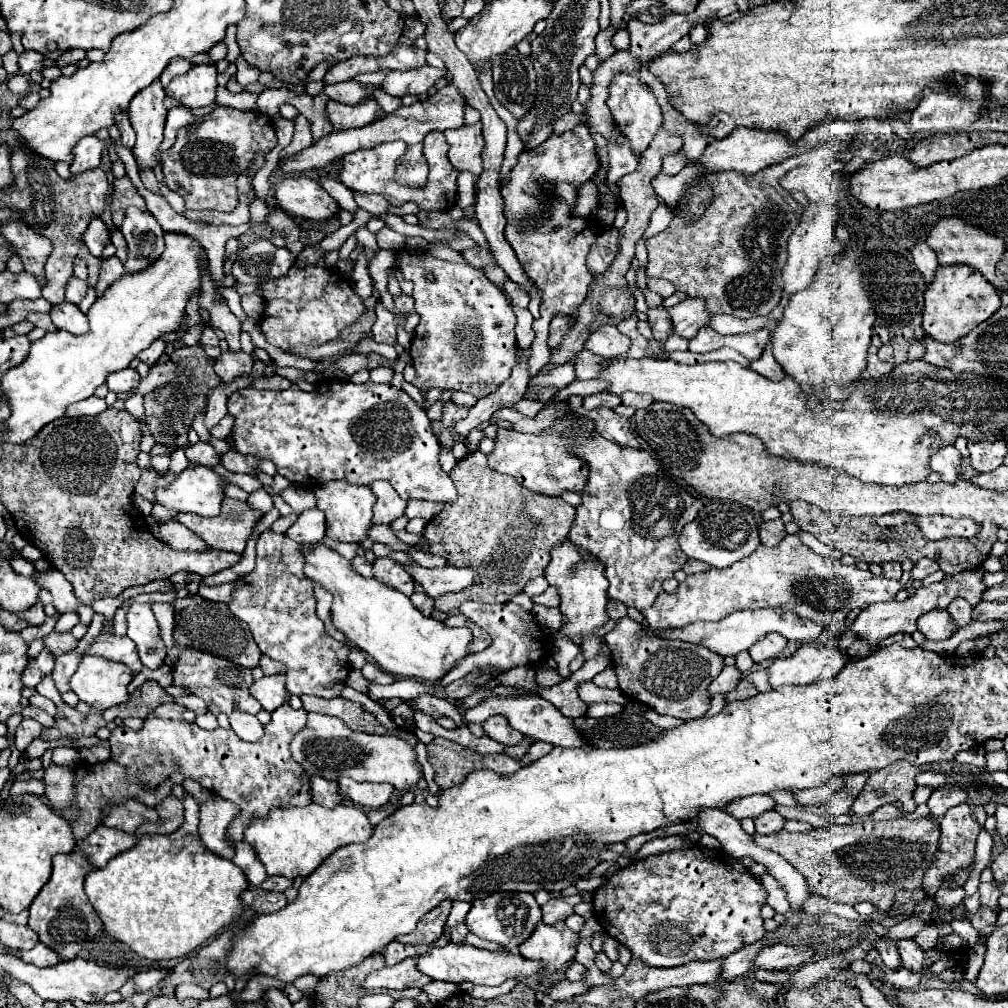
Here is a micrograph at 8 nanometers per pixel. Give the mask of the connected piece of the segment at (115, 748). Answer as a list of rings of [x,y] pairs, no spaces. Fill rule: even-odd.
[[[164,703],[164,705],[156,707],[156,711],[152,711],[146,717],[144,727],[138,733],[134,733],[132,729],[126,729],[126,727],[116,727],[112,731],[112,735],[110,735],[112,761],[122,763],[122,767],[126,767],[128,779],[132,779],[132,783],[140,783],[142,787],[156,789],[164,779],[170,777],[170,773],[174,771],[174,763],[176,763],[184,771],[184,777],[190,777],[190,779],[198,781],[204,789],[220,795],[226,801],[232,801],[240,809],[240,815],[248,817],[248,819],[266,817],[272,807],[294,807],[294,805],[304,807],[304,805],[312,803],[310,777],[290,755],[292,737],[306,725],[308,713],[304,709],[292,709],[288,703],[278,707],[272,713],[270,723],[264,725],[264,737],[256,743],[246,743],[246,741],[238,739],[238,735],[232,729],[216,727],[214,731],[204,731],[196,723],[186,723],[180,717],[182,711],[184,711],[184,707],[180,703]]]

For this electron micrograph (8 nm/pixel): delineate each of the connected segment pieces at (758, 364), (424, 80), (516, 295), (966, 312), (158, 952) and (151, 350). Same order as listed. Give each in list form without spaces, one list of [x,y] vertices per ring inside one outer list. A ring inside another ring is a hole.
[[[766,345],[766,349],[764,349],[764,353],[762,353],[762,357],[760,359],[756,359],[756,361],[752,361],[750,363],[750,367],[752,367],[752,371],[756,371],[756,373],[760,373],[760,375],[764,375],[764,377],[768,377],[768,379],[772,379],[772,381],[776,381],[776,379],[784,379],[784,369],[776,363],[776,359],[774,359],[774,355],[772,355],[772,347],[770,345]]]
[[[422,65],[412,71],[392,71],[384,79],[384,91],[394,97],[404,97],[408,93],[422,95],[434,87],[434,83],[446,75],[446,69],[436,69],[430,65]]]
[[[506,279],[504,289],[508,291],[508,295],[512,297],[512,303],[514,303],[516,307],[522,307],[522,309],[526,309],[526,307],[528,307],[530,297],[528,297],[528,293],[524,291],[524,287],[520,287],[518,283],[512,283],[512,279]]]
[[[968,265],[940,267],[934,281],[924,293],[924,313],[922,327],[928,337],[940,343],[956,343],[960,337],[968,335],[974,327],[990,319],[1000,309],[1000,295],[976,269]]]
[[[184,795],[182,803],[186,807],[186,821],[178,831],[170,835],[142,835],[136,847],[120,853],[108,861],[106,867],[94,869],[86,875],[84,881],[86,895],[100,915],[104,931],[150,961],[184,957],[188,951],[216,935],[222,927],[236,921],[242,915],[240,893],[248,889],[248,881],[244,879],[240,867],[228,859],[218,857],[202,843],[198,835],[200,807],[196,801],[190,795]]]
[[[156,339],[148,349],[144,349],[140,355],[138,355],[138,359],[142,361],[142,363],[146,363],[148,367],[152,367],[154,363],[158,363],[160,361],[160,357],[166,353],[166,341],[162,341],[162,339]]]

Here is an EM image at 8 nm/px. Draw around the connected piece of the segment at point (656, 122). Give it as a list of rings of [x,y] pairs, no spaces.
[[[620,73],[620,75],[614,77],[614,81],[610,85],[608,107],[612,111],[612,117],[618,125],[618,129],[628,137],[628,141],[632,145],[632,151],[640,157],[642,151],[648,147],[648,143],[654,139],[658,127],[662,125],[662,111],[656,103],[656,97],[654,97],[652,89],[648,85],[644,85],[636,75]]]

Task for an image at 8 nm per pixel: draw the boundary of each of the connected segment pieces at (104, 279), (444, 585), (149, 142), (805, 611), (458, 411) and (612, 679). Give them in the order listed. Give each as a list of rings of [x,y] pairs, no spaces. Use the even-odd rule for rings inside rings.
[[[112,255],[108,259],[102,259],[102,265],[100,265],[100,279],[98,279],[98,285],[96,285],[96,293],[102,295],[116,279],[120,279],[124,275],[124,265],[122,261]]]
[[[402,565],[410,577],[420,583],[420,587],[432,597],[440,597],[444,593],[456,593],[470,587],[476,579],[472,569],[456,569],[456,567],[442,567],[442,569],[424,569],[420,565]]]
[[[160,81],[148,85],[140,95],[134,95],[128,115],[130,123],[136,131],[136,145],[134,145],[134,155],[140,167],[152,169],[158,163],[158,145],[162,143],[162,133],[164,133],[164,123],[166,123],[166,107],[164,107],[164,89]]]
[[[794,533],[786,535],[778,547],[758,545],[752,555],[732,563],[732,567],[688,575],[688,579],[678,585],[678,593],[660,593],[654,605],[642,611],[642,615],[652,629],[666,629],[686,627],[694,621],[720,621],[740,609],[774,607],[794,611],[804,619],[828,627],[842,623],[852,609],[864,609],[876,601],[894,601],[900,589],[900,581],[816,555]]]
[[[448,401],[444,405],[444,413],[442,413],[442,425],[444,427],[452,427],[452,423],[456,423],[456,419],[464,419],[464,415],[468,413],[468,409],[454,405],[452,401]]]
[[[606,667],[602,673],[598,673],[594,679],[592,679],[598,687],[608,687],[608,689],[616,689],[618,687],[618,679],[616,679],[616,673],[612,667]]]

